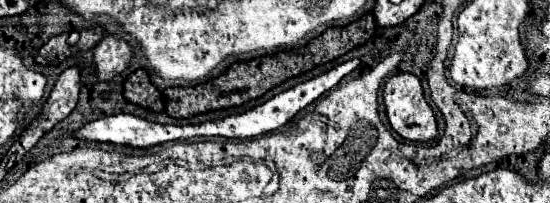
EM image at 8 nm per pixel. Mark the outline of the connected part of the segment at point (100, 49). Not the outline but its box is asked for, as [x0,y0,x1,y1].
[94,36,132,82]

